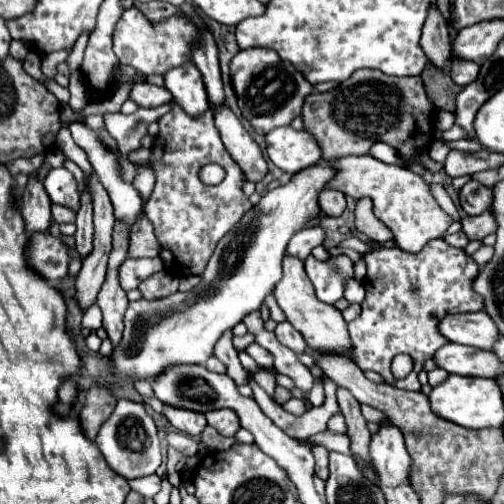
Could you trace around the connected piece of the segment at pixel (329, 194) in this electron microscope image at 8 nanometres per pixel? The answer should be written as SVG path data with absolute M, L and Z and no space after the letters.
M323 190L319 194L319 204L321 204L323 214L339 216L345 210L345 196L337 190Z

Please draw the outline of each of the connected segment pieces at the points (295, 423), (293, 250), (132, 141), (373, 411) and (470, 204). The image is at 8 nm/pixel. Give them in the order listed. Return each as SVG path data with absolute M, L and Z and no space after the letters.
M323 376L325 380L325 404L321 408L311 408L309 412L305 412L303 416L293 416L289 412L285 412L281 406L277 406L257 384L255 380L251 378L249 385L252 388L253 396L255 396L255 402L261 406L261 410L285 432L289 434L291 438L297 438L297 440L307 440L319 432L325 432L327 430L327 420L339 412L339 406L337 406L337 398L335 398L335 382L329 380L327 376Z
M315 226L315 228L303 228L301 232L297 232L291 238L291 242L287 246L287 254L295 256L299 260L305 260L315 246L323 244L323 238L325 238L325 232L319 226Z
M171 103L164 104L153 110L145 110L145 108L139 108L135 114L129 114L129 116L123 116L123 114L107 112L103 118L105 118L105 128L107 132L117 140L117 146L119 146L119 152L123 156L127 156L131 150L139 148L141 146L141 140L139 140L139 126L147 126L149 122L155 122L157 118L161 118L163 114L166 114L171 110Z
M361 404L361 412L365 416L367 422L377 422L377 424L383 424L383 420L387 420L387 416L383 416L383 412L379 412L377 408L371 408L367 404Z
M471 180L459 190L459 198L461 198L463 210L469 216L477 216L477 214L491 208L491 204L493 204L493 188L487 188L487 186Z

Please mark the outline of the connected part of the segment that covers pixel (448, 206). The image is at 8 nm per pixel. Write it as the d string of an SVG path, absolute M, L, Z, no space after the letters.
M430 184L430 190L438 204L449 214L454 221L460 221L458 210L456 209L452 199L449 197L445 188L438 184Z

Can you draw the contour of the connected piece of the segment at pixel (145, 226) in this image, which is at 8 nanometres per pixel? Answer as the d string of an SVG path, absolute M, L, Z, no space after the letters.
M144 210L139 212L139 228L135 228L135 236L131 236L129 242L129 258L145 258L145 256L157 256L159 244L153 234L153 224L149 222Z

